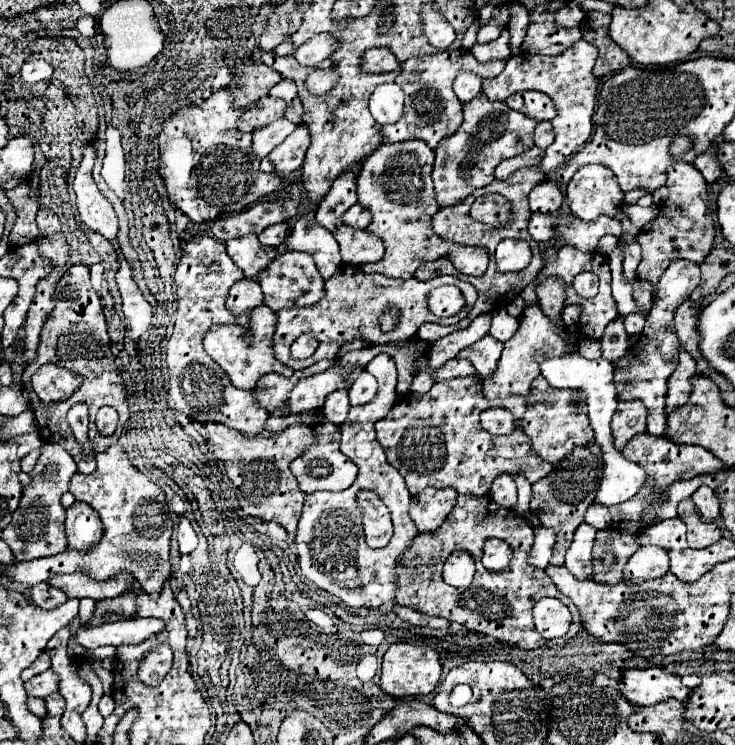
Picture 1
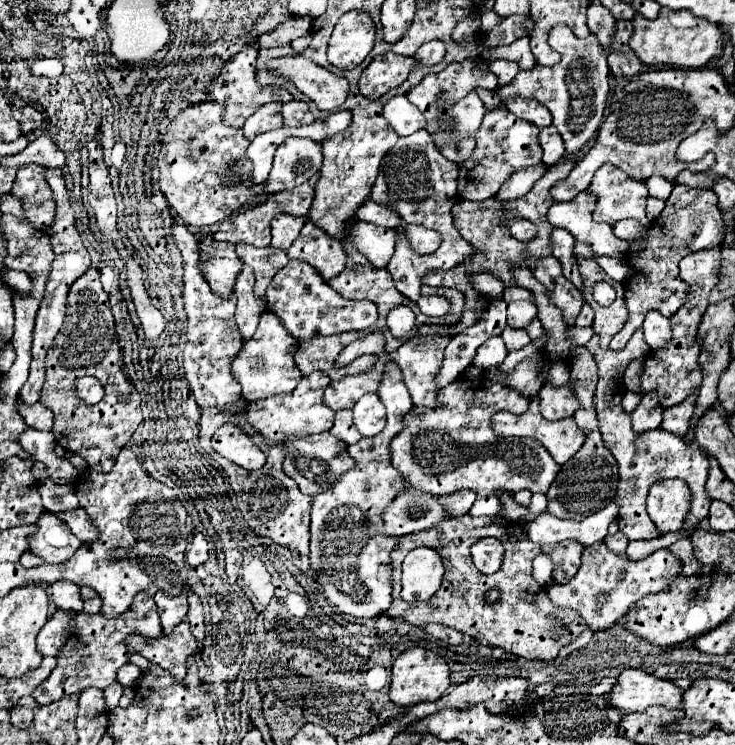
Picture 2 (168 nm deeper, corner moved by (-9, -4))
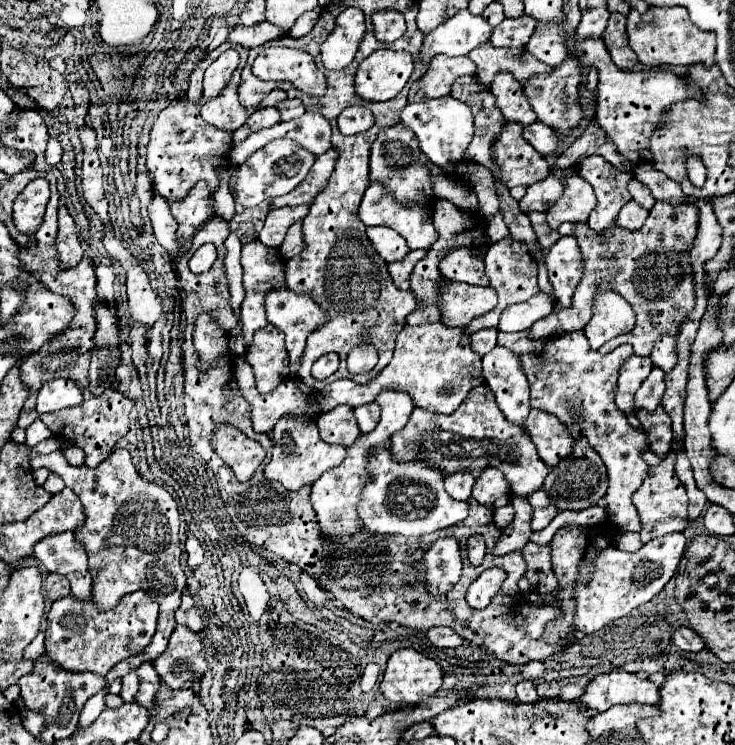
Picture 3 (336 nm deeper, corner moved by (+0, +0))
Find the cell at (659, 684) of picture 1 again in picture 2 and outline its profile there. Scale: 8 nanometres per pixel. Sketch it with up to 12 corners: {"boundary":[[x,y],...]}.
{"boundary":[[623,670],[607,700],[623,712],[681,708],[683,690]]}

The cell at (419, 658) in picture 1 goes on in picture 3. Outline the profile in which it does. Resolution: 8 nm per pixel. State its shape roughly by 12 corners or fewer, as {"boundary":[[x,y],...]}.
{"boundary":[[414,648],[388,658],[380,690],[418,704],[440,690],[442,668]]}

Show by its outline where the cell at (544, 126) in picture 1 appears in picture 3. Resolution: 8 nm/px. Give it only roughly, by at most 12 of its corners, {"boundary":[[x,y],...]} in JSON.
{"boundary":[[534,122],[524,138],[542,154],[556,150],[558,138],[550,126]]}

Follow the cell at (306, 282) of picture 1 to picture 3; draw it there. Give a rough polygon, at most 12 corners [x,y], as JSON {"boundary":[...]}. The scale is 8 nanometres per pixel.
{"boundary":[[290,288],[266,294],[266,318],[286,334],[292,376],[328,312]]}

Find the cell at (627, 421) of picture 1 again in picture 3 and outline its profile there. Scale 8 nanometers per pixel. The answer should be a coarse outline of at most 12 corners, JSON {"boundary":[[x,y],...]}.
{"boundary":[[652,368],[634,394],[636,410],[656,410],[664,372]]}

